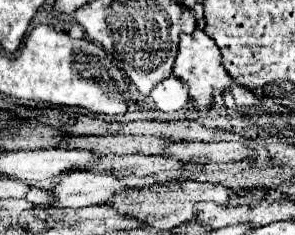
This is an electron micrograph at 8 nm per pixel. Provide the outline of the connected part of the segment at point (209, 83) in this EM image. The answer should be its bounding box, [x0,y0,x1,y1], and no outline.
[173,28,233,110]

